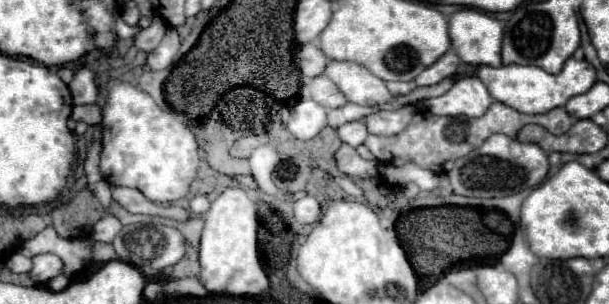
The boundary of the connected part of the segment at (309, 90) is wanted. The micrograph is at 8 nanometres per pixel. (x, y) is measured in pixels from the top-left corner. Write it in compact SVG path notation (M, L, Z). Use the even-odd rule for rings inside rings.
M304 75L304 81L300 80L300 95L302 97L310 97L314 99L316 103L320 103L322 107L324 105L344 105L346 99L344 95L332 85L332 81L324 75L320 77L306 77Z

